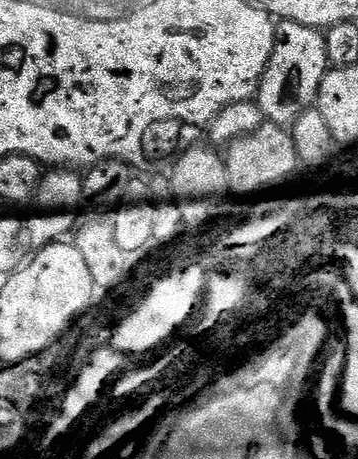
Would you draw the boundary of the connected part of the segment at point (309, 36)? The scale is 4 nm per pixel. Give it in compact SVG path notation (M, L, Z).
M282 21L277 26L271 60L255 95L257 107L263 112L265 121L276 126L292 127L296 119L316 103L319 84L323 84L323 76L330 68L325 36L318 27Z

